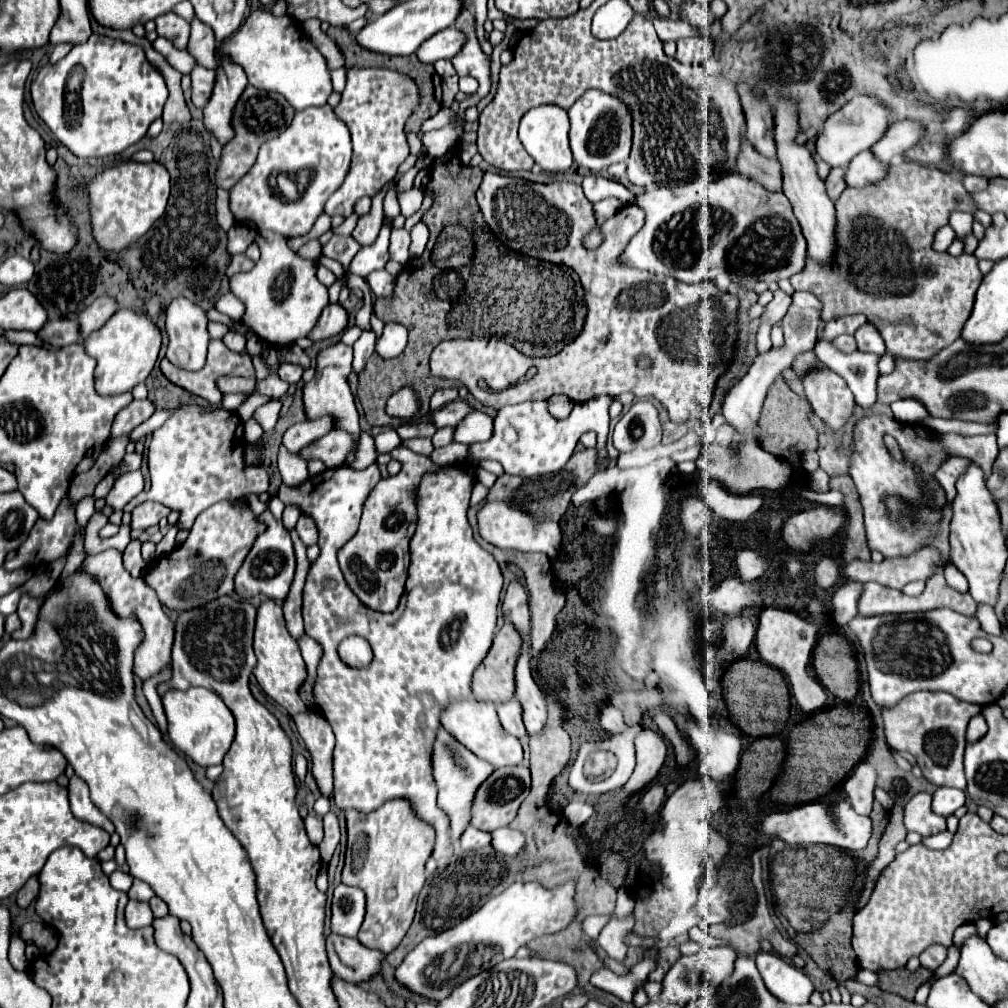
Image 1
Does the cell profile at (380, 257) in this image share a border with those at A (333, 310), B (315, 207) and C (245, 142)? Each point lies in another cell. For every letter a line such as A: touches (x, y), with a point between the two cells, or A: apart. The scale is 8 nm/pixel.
A: apart
B: apart
C: apart

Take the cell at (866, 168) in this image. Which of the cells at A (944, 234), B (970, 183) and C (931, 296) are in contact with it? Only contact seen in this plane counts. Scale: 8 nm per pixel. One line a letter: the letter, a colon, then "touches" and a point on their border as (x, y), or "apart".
A: apart
B: apart
C: touches (874, 182)

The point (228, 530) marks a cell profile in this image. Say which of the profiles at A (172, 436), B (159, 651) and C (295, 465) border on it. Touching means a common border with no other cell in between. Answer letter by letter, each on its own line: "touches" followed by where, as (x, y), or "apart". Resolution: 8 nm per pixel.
A: touches (215, 503)
B: touches (155, 592)
C: apart

